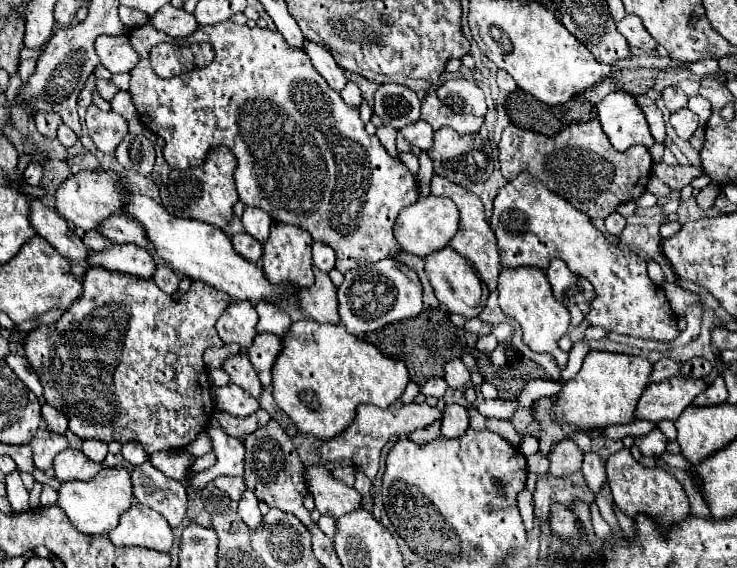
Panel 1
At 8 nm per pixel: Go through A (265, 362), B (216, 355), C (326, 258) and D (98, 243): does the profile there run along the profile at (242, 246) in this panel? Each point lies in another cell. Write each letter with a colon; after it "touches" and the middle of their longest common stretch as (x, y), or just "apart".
A: apart
B: apart
C: apart
D: apart

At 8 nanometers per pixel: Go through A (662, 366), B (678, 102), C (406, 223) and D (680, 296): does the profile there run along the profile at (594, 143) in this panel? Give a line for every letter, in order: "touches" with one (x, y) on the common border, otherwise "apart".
A: apart
B: apart
C: apart
D: apart

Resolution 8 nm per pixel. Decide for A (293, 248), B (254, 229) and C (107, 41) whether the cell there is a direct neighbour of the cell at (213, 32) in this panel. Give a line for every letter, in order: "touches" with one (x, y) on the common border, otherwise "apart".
A: touches (297, 226)
B: touches (262, 210)
C: touches (134, 50)

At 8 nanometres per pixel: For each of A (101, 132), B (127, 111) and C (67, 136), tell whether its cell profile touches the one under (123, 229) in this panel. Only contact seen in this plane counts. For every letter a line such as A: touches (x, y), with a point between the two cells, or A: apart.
A: apart
B: apart
C: apart

